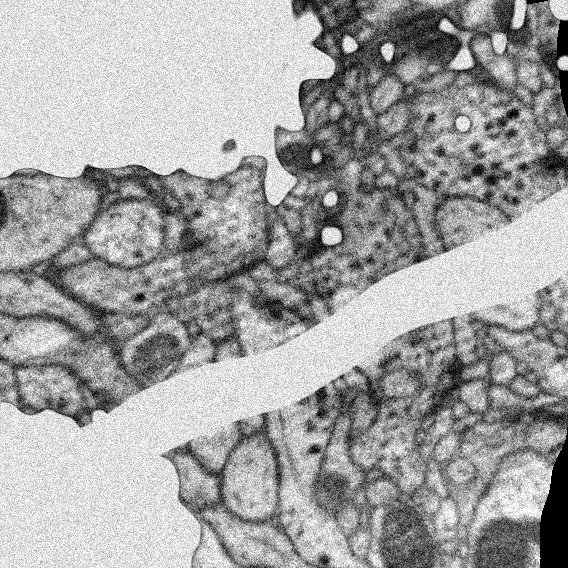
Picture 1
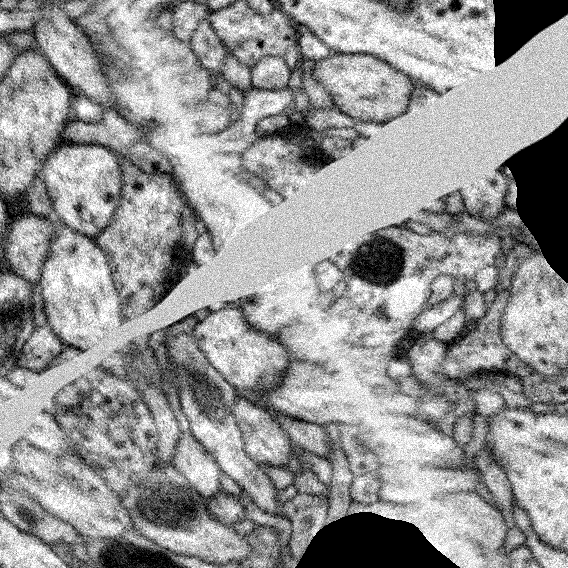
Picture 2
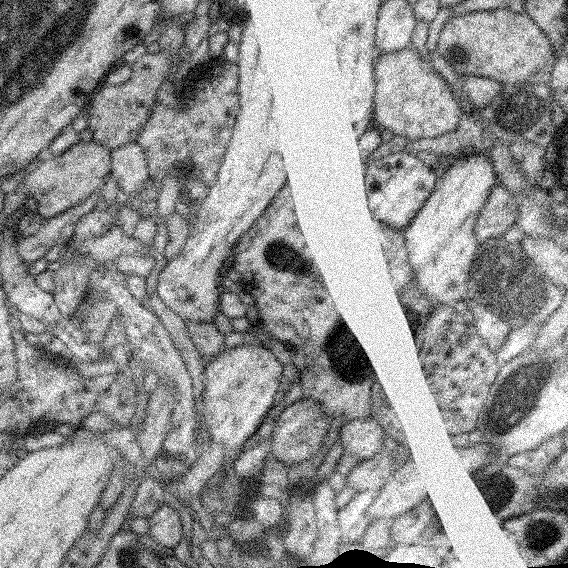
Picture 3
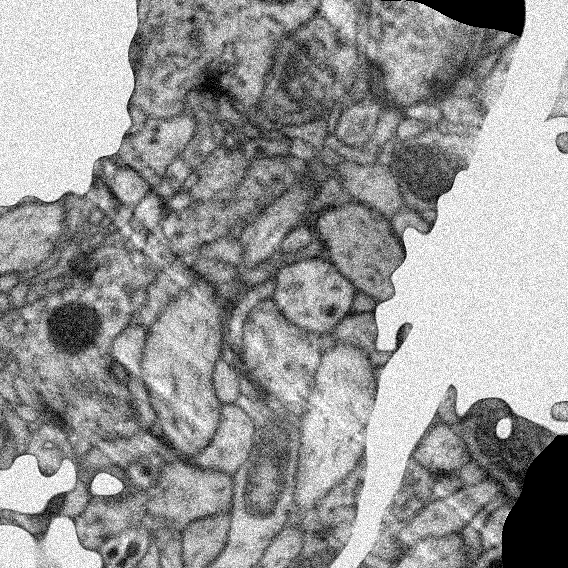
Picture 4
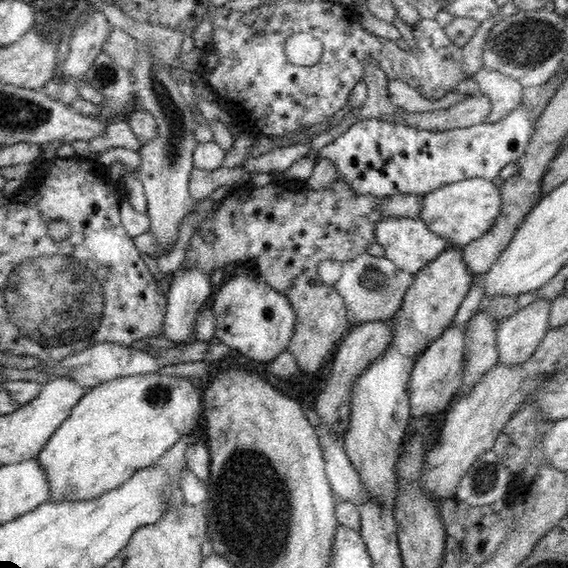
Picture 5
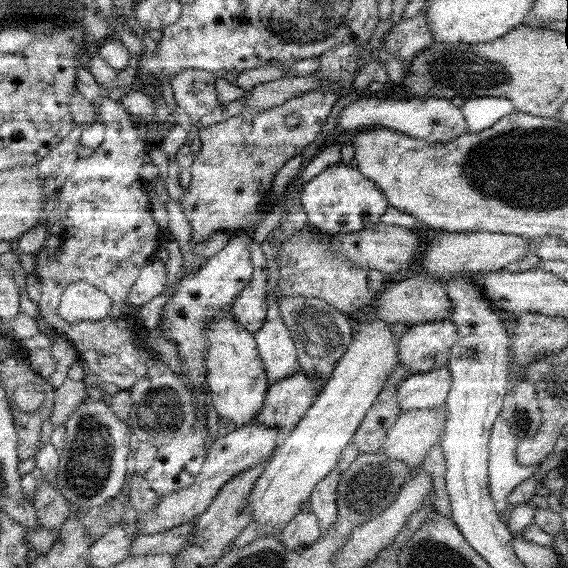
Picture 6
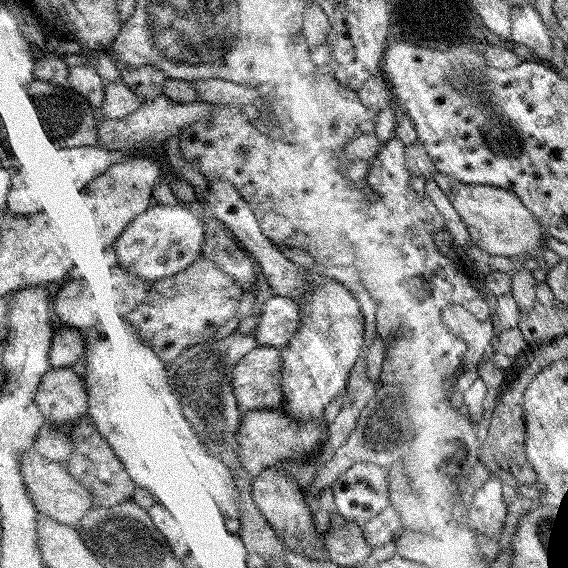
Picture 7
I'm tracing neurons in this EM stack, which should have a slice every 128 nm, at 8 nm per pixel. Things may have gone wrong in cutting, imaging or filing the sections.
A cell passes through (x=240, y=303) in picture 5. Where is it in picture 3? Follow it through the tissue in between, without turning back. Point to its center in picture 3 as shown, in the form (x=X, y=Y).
(x=397, y=187)

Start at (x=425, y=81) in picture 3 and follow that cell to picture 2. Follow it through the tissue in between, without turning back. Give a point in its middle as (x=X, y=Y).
(x=24, y=116)

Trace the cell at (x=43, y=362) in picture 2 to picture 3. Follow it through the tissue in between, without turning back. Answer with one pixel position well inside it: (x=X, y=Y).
(x=493, y=330)

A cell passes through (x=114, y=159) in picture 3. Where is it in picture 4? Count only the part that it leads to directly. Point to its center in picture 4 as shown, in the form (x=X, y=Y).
(x=127, y=186)

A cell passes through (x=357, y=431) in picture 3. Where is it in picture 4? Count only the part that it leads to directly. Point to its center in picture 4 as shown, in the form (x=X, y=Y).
(x=288, y=543)

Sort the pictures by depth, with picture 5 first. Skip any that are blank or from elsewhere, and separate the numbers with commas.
5, 1, 6, 7, 4, 2, 3

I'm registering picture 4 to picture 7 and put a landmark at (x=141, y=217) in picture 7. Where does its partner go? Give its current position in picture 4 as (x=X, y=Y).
(x=332, y=267)

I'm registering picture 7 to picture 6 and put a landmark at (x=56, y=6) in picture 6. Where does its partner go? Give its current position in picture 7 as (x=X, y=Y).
(x=431, y=35)

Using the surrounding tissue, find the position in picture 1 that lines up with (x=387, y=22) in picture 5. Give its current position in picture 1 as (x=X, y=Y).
(x=438, y=420)

